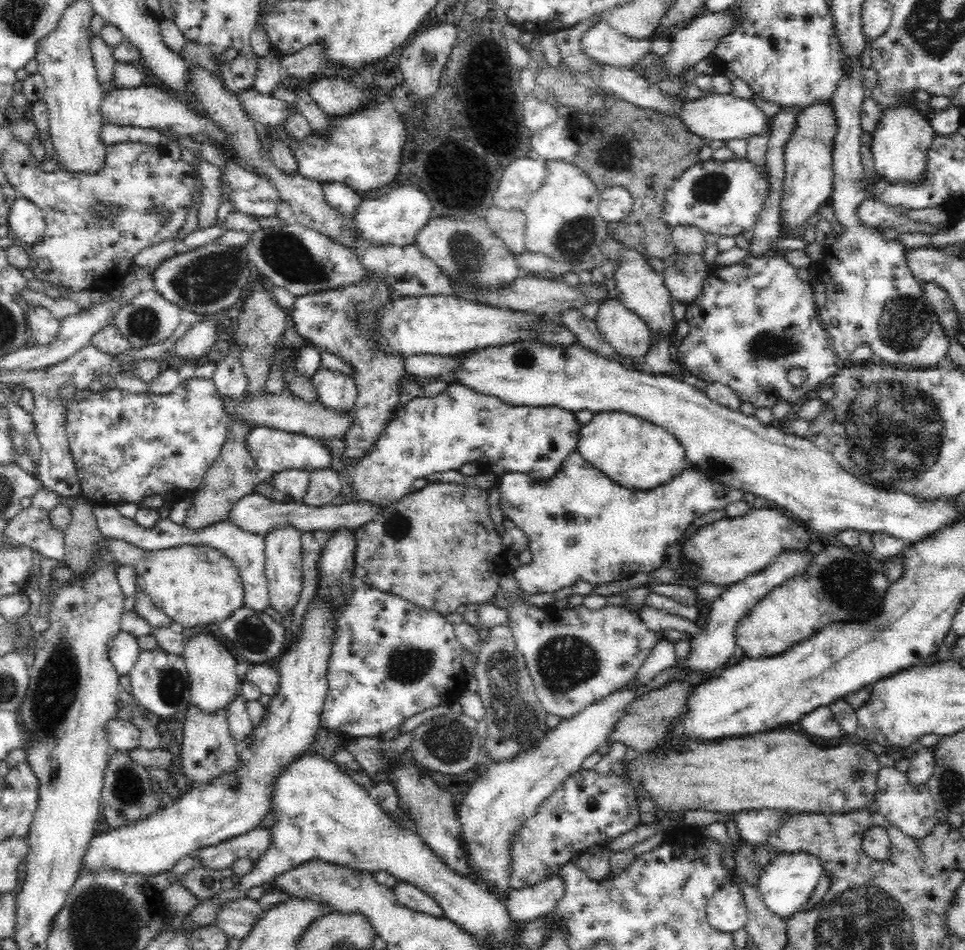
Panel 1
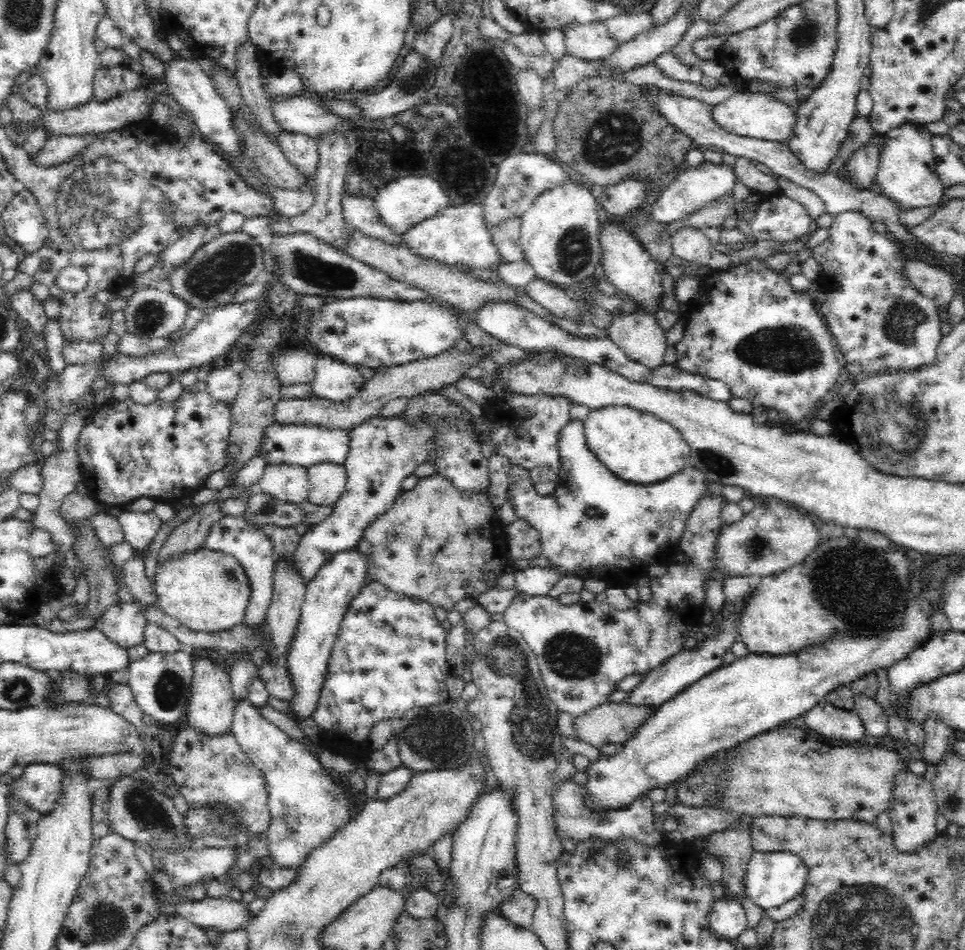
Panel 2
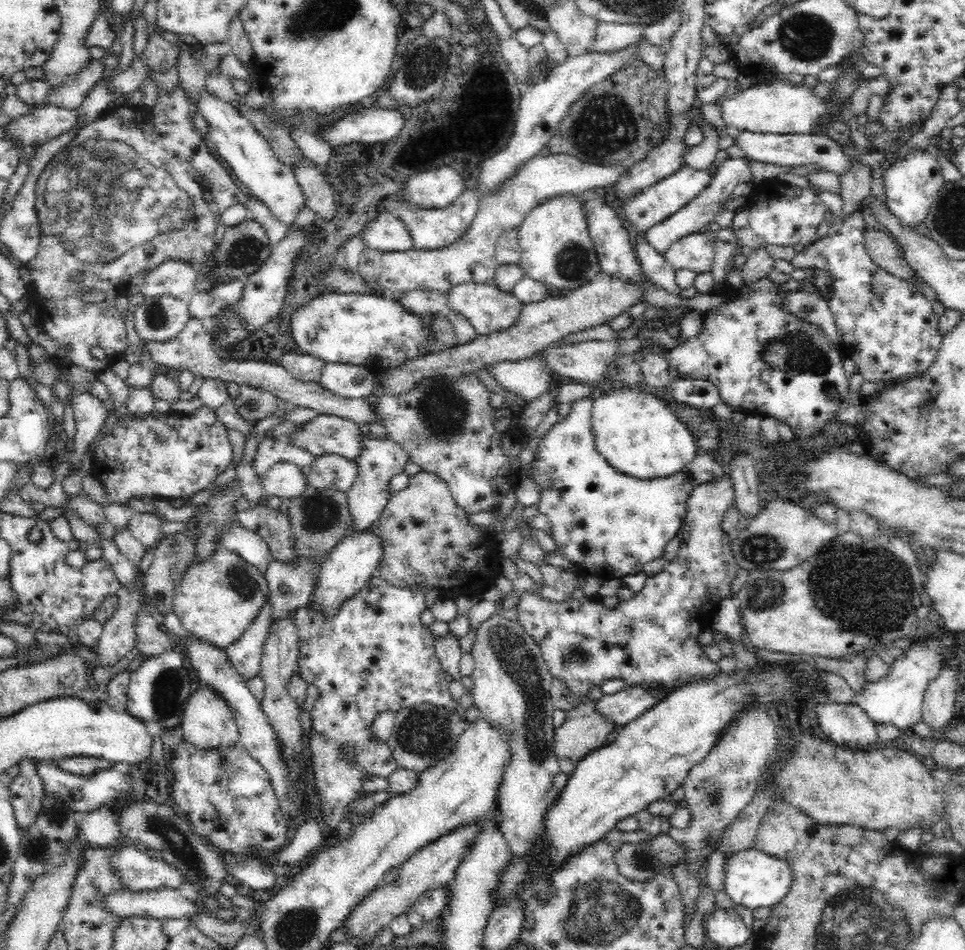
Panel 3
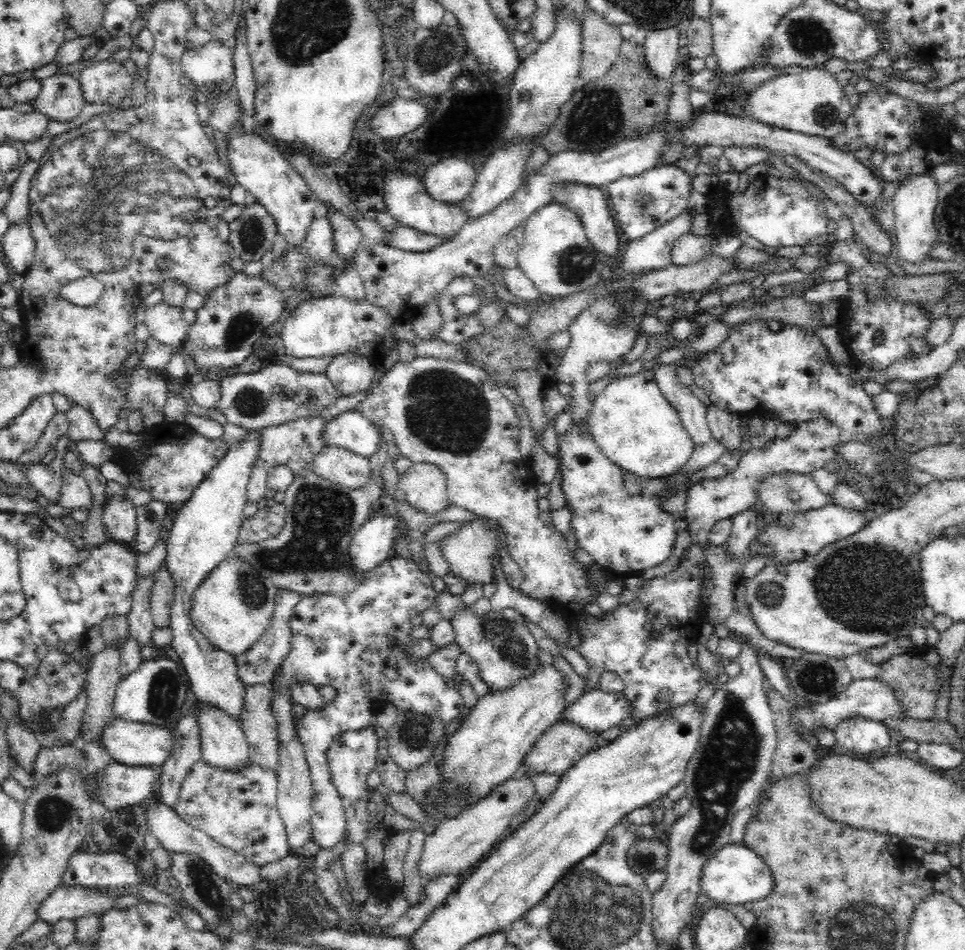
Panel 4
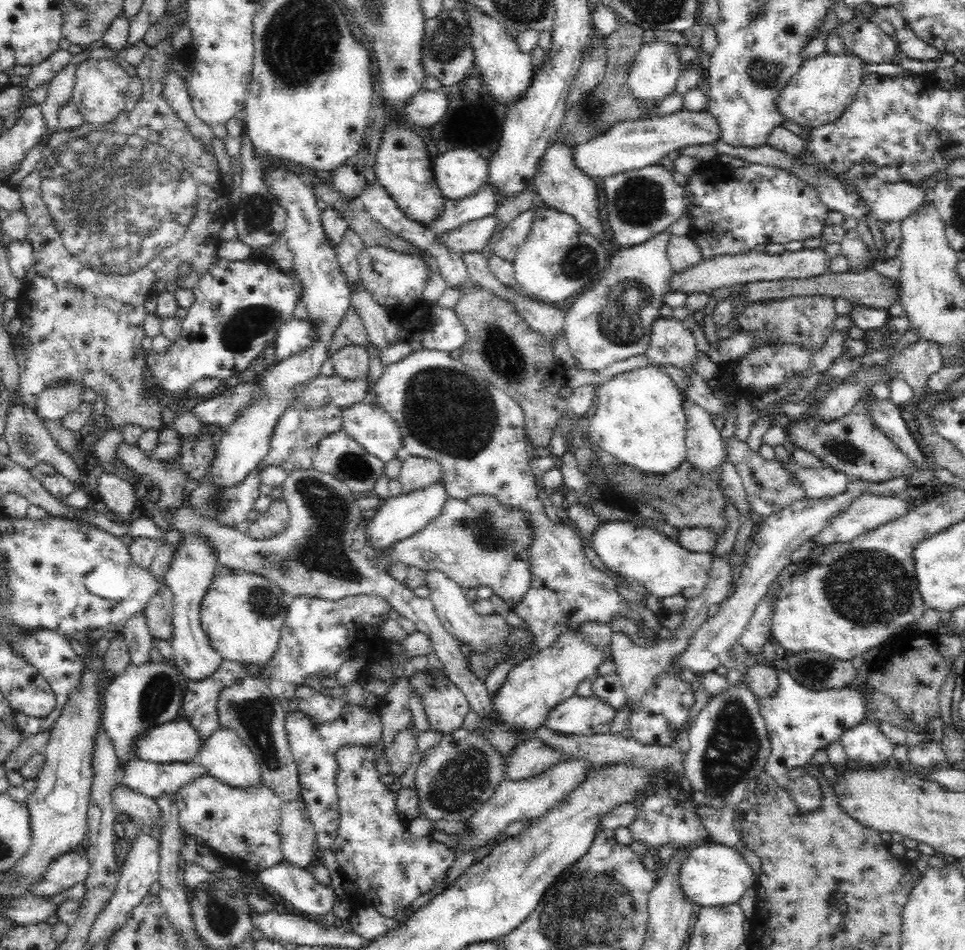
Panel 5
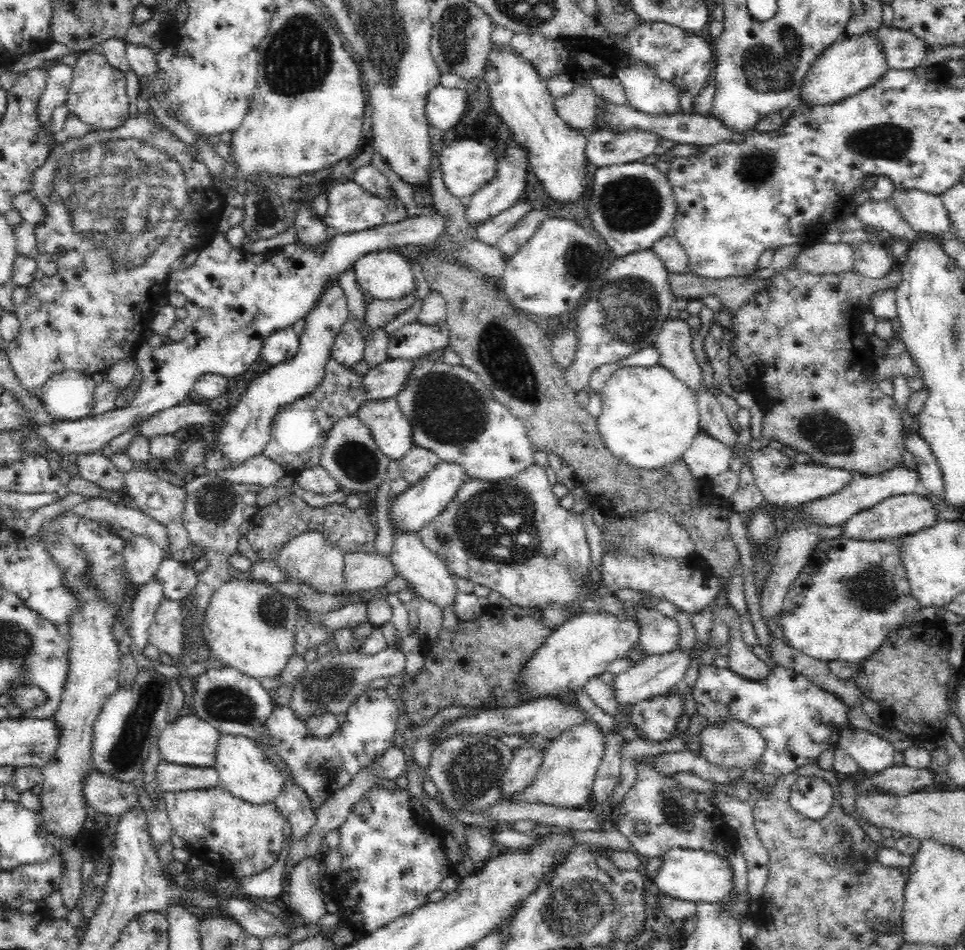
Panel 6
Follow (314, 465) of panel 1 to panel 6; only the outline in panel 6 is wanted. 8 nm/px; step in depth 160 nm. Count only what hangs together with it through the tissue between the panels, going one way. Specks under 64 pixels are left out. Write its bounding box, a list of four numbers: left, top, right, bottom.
[356,397,414,461]

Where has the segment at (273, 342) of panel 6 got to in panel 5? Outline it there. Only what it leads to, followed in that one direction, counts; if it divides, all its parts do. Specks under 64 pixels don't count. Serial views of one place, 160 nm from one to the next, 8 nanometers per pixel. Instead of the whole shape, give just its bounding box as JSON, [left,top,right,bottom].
[273,317,313,362]

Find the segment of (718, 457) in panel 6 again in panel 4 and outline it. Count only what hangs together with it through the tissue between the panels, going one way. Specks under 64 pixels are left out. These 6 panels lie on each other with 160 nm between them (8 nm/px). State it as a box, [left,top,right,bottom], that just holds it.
[653,364,713,447]

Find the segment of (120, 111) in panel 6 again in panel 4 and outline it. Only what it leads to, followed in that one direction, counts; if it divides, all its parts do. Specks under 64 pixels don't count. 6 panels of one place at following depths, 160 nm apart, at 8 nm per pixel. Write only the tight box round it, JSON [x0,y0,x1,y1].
[76,60,133,106]

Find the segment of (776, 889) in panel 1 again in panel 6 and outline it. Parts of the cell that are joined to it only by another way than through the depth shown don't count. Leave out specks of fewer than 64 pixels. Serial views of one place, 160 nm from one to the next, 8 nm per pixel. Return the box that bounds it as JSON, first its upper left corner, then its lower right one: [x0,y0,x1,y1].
[654,849,733,903]

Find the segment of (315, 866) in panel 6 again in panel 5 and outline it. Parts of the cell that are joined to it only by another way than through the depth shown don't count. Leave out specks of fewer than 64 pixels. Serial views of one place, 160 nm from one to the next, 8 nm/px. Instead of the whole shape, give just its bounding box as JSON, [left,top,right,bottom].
[280,799,317,870]

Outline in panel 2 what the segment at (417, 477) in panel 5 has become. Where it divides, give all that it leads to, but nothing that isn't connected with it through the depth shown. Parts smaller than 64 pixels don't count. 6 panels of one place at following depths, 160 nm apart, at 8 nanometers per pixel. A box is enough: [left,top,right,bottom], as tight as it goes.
[356,474,509,611]

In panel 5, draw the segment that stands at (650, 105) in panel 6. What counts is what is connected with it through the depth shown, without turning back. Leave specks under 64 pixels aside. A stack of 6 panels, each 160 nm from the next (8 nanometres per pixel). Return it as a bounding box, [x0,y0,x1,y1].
[627,40,681,106]

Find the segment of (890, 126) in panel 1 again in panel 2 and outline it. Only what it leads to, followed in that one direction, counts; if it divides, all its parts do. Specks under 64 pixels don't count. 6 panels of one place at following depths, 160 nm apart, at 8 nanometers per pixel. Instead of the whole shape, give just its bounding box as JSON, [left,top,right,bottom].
[876,124,944,210]

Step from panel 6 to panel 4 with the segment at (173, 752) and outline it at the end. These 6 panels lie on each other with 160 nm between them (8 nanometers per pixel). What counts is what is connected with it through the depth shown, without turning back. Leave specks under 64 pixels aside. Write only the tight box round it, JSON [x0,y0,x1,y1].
[102,720,176,768]

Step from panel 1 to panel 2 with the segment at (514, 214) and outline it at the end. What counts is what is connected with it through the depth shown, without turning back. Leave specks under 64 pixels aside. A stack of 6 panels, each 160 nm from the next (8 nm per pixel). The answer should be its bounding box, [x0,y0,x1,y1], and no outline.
[490,219,523,263]

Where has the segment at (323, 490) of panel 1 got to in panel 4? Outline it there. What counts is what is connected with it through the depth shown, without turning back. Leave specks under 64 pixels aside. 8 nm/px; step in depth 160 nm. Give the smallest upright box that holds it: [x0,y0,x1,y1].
[313,446,372,488]

